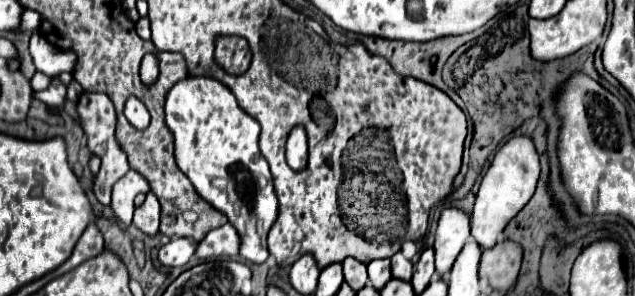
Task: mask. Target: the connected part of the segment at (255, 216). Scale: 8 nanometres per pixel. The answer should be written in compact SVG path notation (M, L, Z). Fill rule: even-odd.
M191 75L181 79L177 87L171 87L167 93L165 121L175 135L175 159L179 169L205 201L229 217L229 223L213 229L197 243L195 255L201 259L241 255L251 263L265 263L269 257L267 233L277 219L277 197L269 165L259 151L259 123L237 105L227 85L212 77Z

